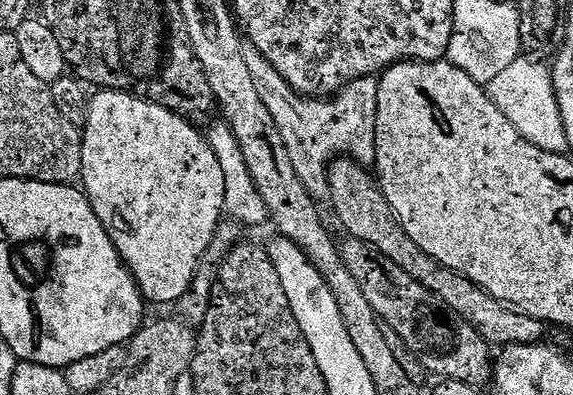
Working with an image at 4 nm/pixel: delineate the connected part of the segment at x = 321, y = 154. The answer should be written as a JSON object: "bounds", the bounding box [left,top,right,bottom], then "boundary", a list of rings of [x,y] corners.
{"bounds":[243,44,379,196],"boundary":[[[244,44],[243,50],[245,64],[252,72],[252,80],[261,101],[277,123],[281,137],[285,139],[293,169],[312,196],[326,196],[330,192],[330,166],[337,158],[348,156],[368,167],[374,164],[379,91],[376,76],[359,77],[329,98],[304,97],[257,51],[255,45]]]}

